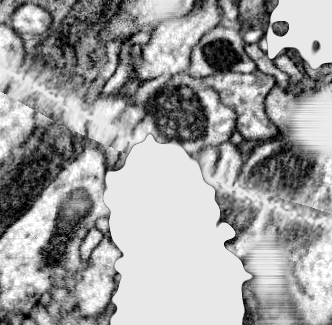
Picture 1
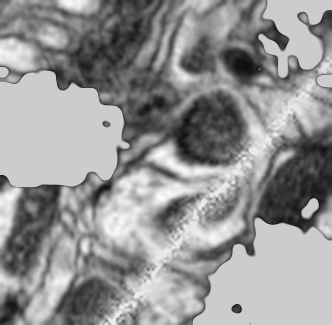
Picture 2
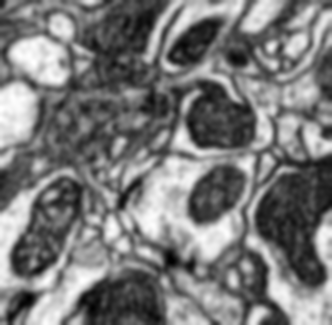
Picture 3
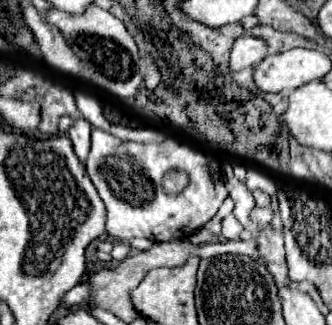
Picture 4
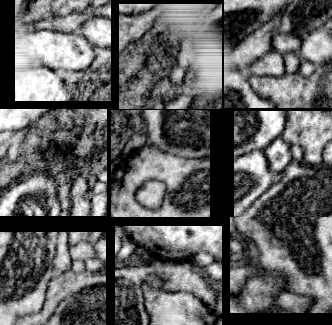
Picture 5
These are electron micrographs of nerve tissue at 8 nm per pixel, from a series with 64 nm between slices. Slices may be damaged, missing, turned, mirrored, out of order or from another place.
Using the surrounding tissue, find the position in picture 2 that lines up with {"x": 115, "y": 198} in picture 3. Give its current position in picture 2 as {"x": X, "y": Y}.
{"x": 86, "y": 197}

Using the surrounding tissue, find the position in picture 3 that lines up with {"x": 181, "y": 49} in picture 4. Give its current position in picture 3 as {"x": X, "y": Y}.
{"x": 123, "y": 36}

